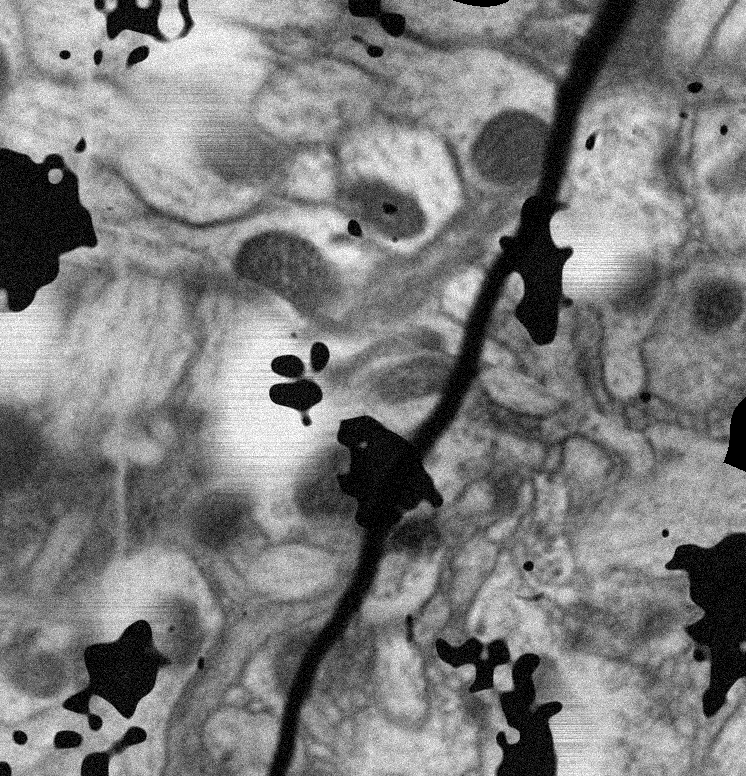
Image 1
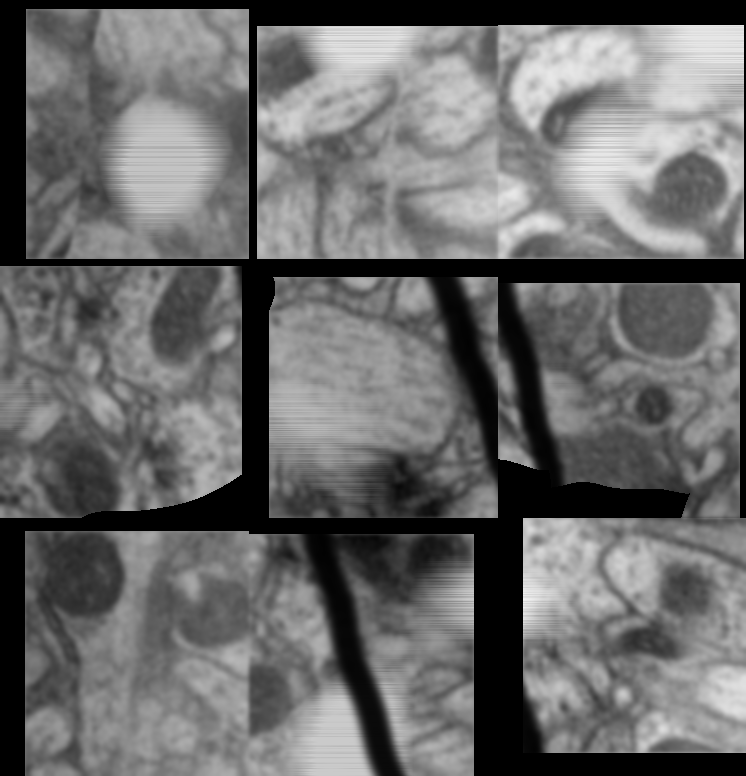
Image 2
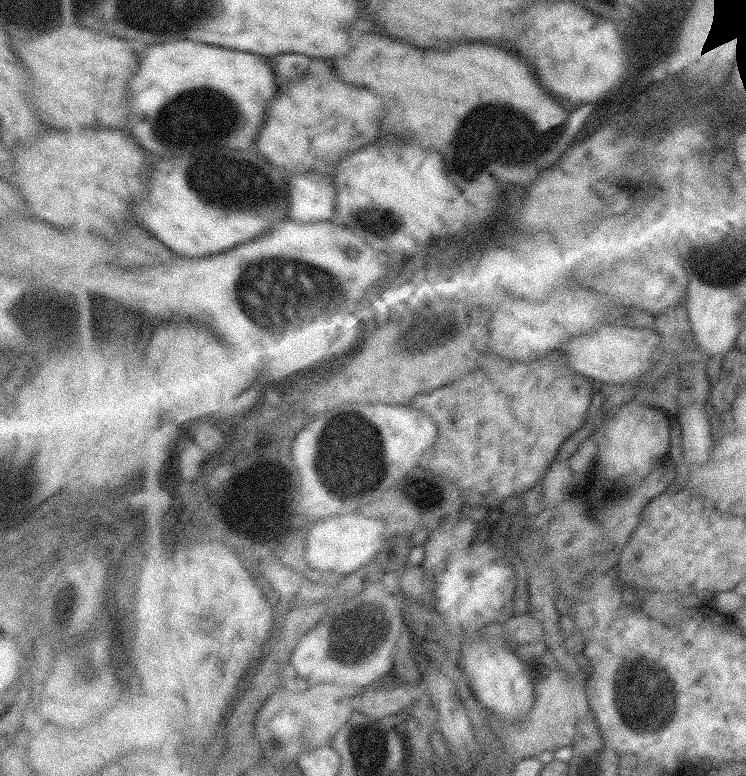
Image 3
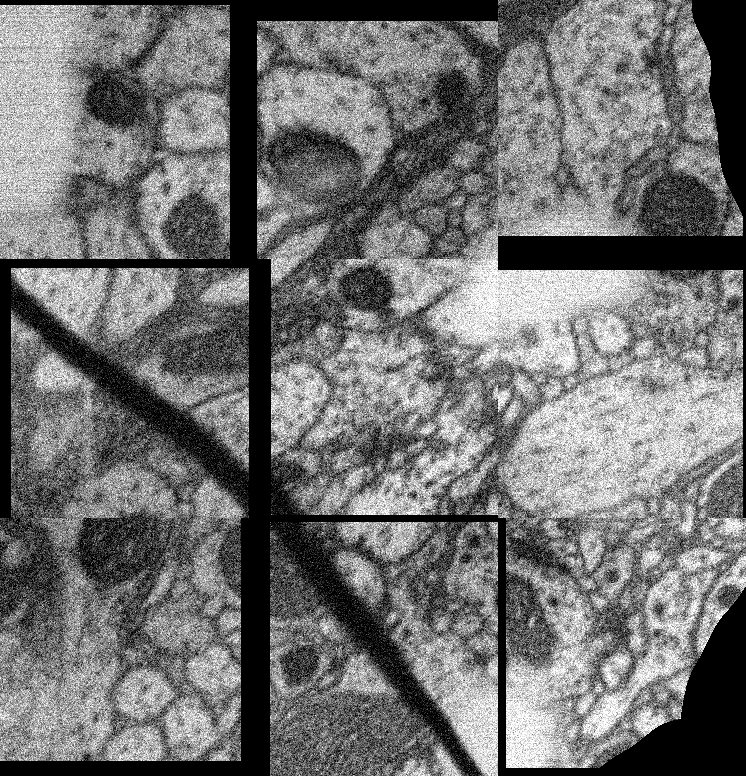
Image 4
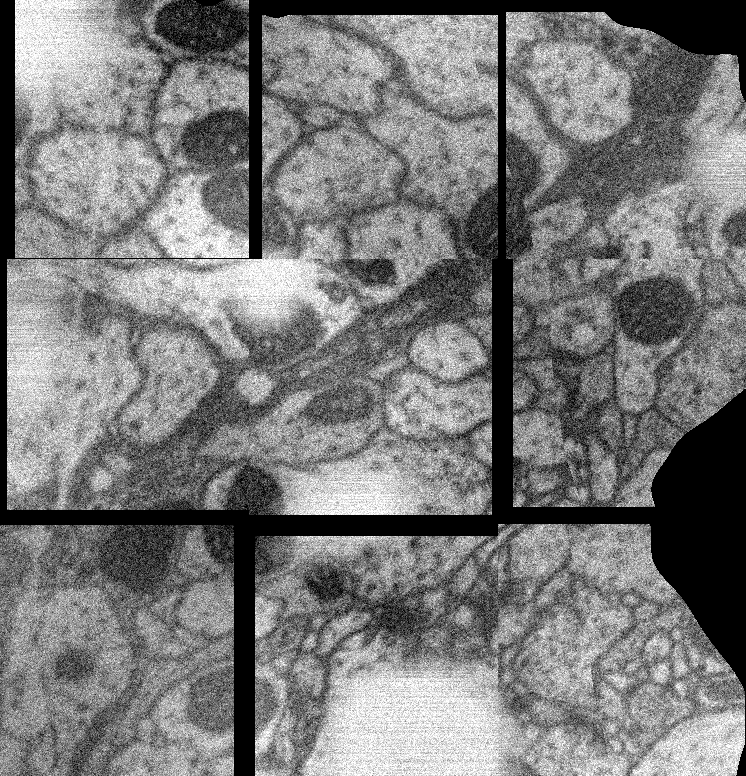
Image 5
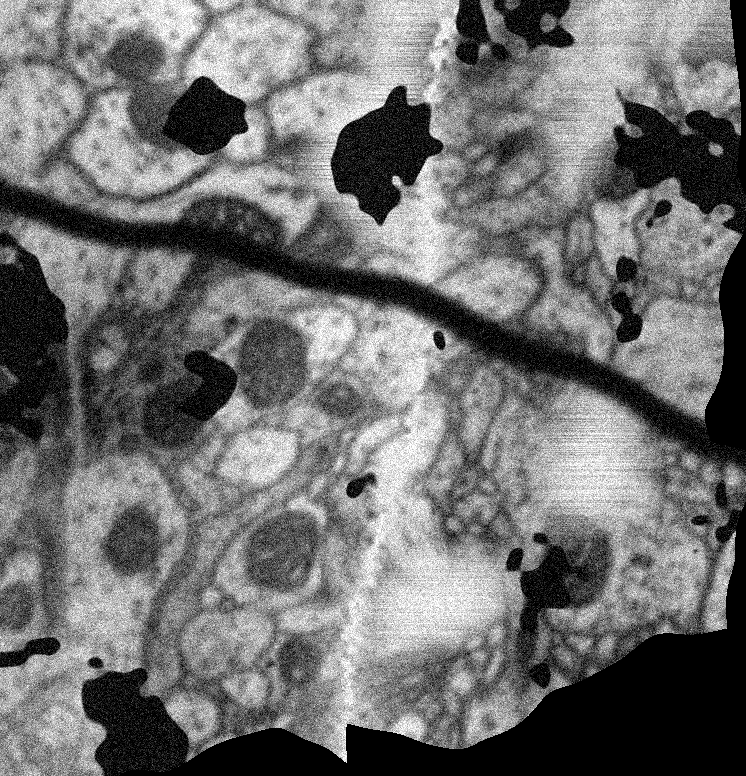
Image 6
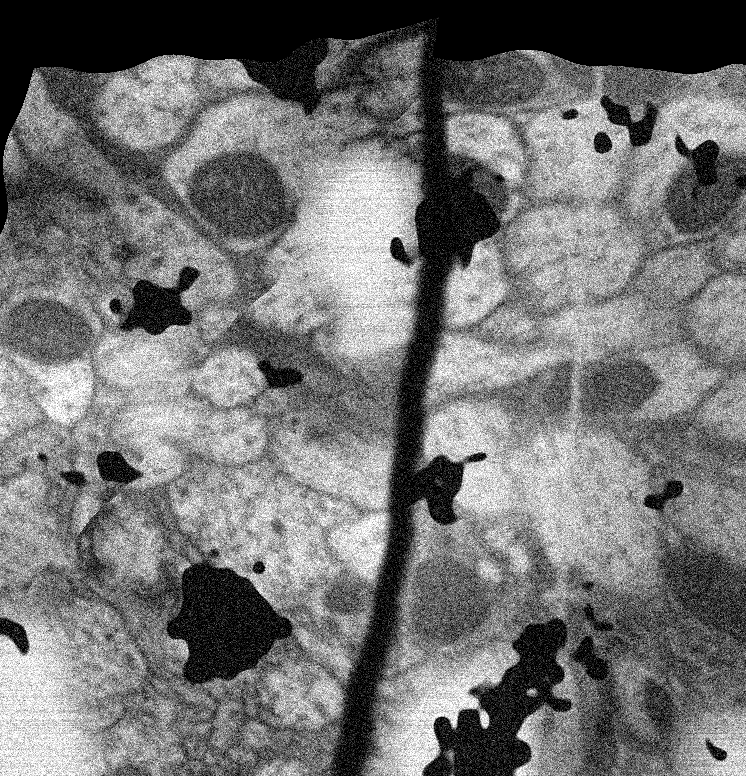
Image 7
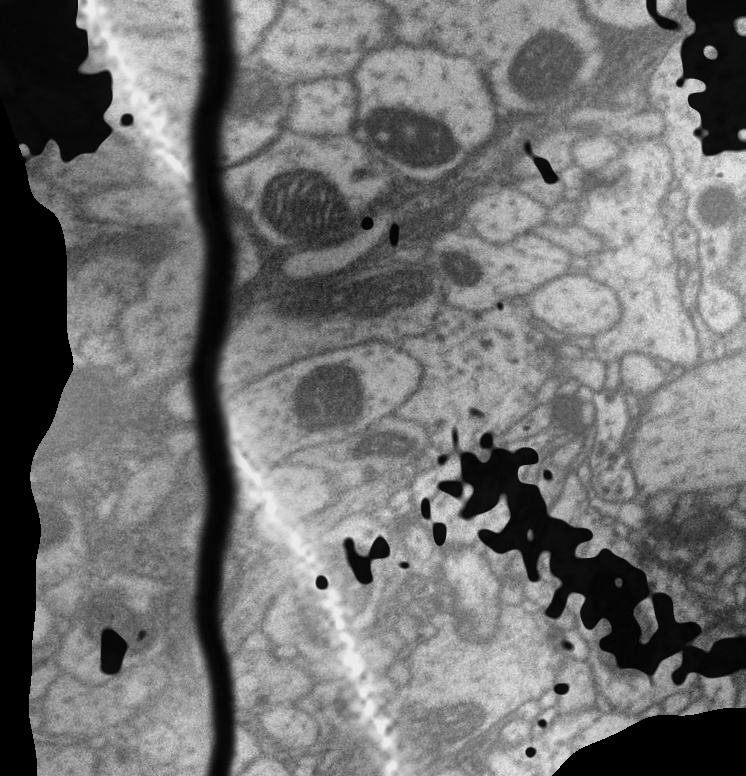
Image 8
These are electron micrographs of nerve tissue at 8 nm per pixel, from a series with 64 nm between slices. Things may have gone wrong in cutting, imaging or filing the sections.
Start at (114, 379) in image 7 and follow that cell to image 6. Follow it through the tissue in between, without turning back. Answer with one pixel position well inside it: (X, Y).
(553, 200)

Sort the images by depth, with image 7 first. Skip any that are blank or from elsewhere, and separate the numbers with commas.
7, 3, 5, 6, 1, 8, 2, 4

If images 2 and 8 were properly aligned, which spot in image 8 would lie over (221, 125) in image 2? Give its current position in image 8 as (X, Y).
(121, 398)

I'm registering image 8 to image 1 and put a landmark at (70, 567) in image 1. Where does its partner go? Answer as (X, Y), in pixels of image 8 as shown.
(148, 525)

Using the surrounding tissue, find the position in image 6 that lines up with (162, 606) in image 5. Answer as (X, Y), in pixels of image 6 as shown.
(210, 465)

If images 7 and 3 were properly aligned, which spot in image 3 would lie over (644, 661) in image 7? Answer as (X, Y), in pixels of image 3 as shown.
(75, 565)

